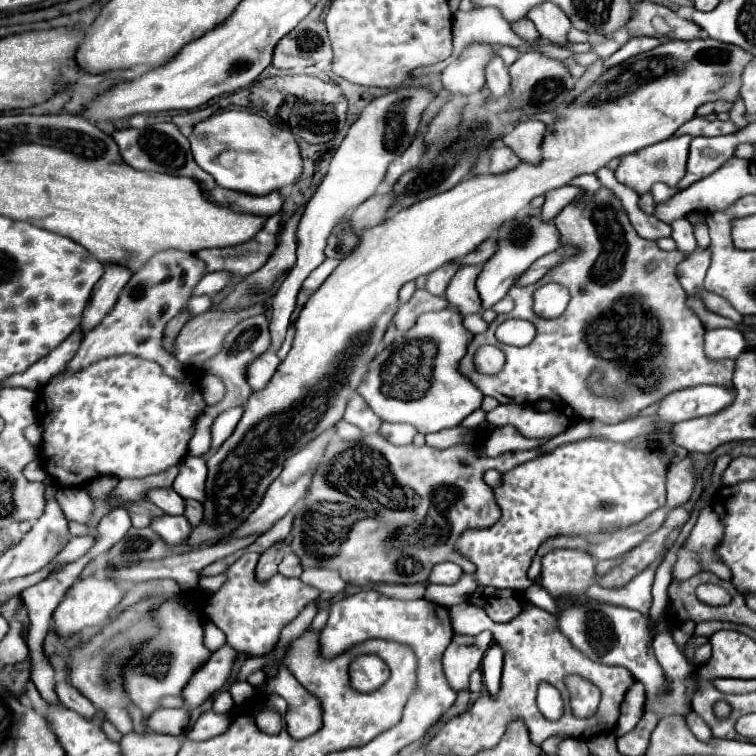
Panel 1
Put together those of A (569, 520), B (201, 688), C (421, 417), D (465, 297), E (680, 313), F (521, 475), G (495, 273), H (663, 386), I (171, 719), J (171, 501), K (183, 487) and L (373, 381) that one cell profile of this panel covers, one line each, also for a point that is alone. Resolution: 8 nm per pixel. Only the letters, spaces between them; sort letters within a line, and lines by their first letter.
A F
B
C L
D
E H
G
I
J
K

